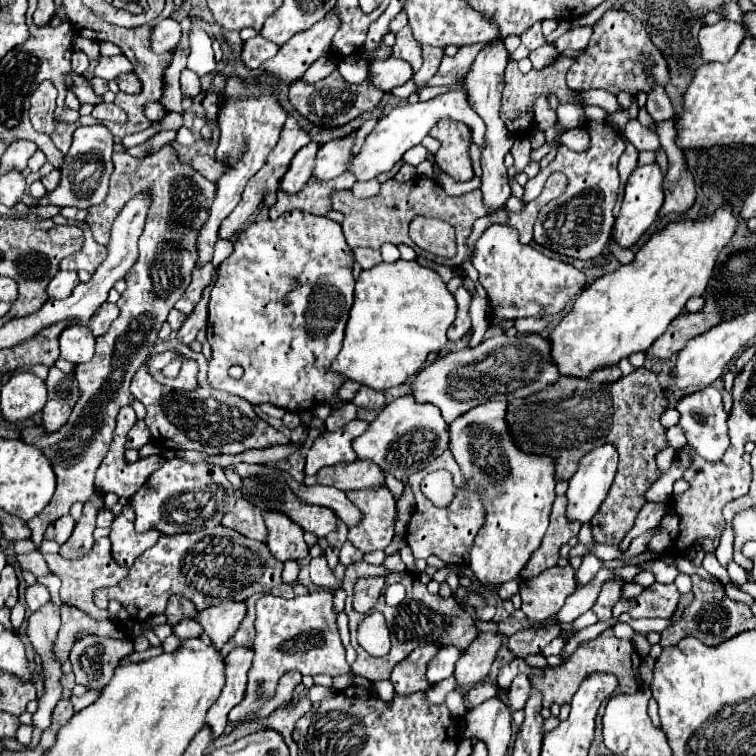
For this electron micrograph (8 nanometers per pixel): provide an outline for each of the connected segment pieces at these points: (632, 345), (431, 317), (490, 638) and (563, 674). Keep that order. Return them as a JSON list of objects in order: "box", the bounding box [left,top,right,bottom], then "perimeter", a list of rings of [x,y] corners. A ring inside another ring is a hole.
[{"box":[549,204,737,378],"perimeter":[[[723,204],[713,214],[705,214],[701,220],[675,220],[665,228],[651,234],[651,238],[637,250],[635,260],[597,278],[587,286],[581,296],[575,300],[573,310],[561,320],[561,324],[549,334],[551,352],[557,360],[559,372],[563,376],[587,378],[595,368],[605,364],[617,364],[621,358],[627,358],[633,352],[645,352],[665,330],[667,326],[685,310],[685,304],[693,296],[703,296],[707,282],[713,274],[719,252],[729,244],[737,230],[737,218],[731,204]]]},{"box":[331,260,457,390],"perimeter":[[[397,260],[393,264],[377,264],[371,270],[363,270],[355,284],[355,302],[351,308],[351,316],[347,322],[347,332],[343,340],[343,348],[331,364],[331,370],[337,370],[345,374],[349,380],[357,380],[365,386],[371,386],[375,390],[387,390],[393,386],[403,384],[405,380],[413,378],[421,368],[429,352],[441,350],[447,340],[447,330],[455,320],[457,302],[453,294],[449,292],[447,284],[441,280],[441,276],[421,266],[417,260]]]},{"box":[453,634,499,688],"perimeter":[[[479,634],[479,640],[475,640],[475,644],[471,644],[471,648],[467,648],[455,664],[453,676],[457,684],[463,688],[479,684],[489,674],[489,668],[499,652],[499,646],[499,634]]]},{"box":[529,628,641,708],"perimeter":[[[607,628],[597,638],[583,642],[565,664],[547,666],[547,668],[543,668],[543,674],[531,674],[529,682],[543,694],[543,706],[545,708],[549,708],[553,702],[557,702],[557,704],[569,702],[573,698],[575,690],[579,688],[581,680],[593,672],[615,672],[615,676],[619,678],[619,692],[635,694],[641,686],[639,672],[637,672],[639,664],[641,664],[641,656],[637,654],[635,646],[629,640],[621,640],[621,638],[613,636],[613,630]]]}]

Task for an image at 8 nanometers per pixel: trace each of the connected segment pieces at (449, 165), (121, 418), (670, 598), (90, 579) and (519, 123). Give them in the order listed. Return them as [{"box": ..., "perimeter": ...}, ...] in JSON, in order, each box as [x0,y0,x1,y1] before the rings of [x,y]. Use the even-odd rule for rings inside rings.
[{"box":[431,122,473,182],"perimeter":[[[459,122],[437,124],[431,132],[433,138],[441,142],[441,148],[435,154],[439,168],[457,182],[467,182],[473,178],[473,166],[469,158],[471,148],[471,128]]]},{"box":[95,408,165,498],"perimeter":[[[121,408],[119,410],[119,416],[117,416],[117,426],[115,426],[115,436],[113,436],[113,442],[111,442],[111,448],[107,452],[107,456],[103,458],[99,470],[97,470],[97,476],[95,476],[95,488],[103,494],[107,492],[113,492],[117,494],[119,498],[131,498],[147,480],[149,476],[163,466],[165,458],[161,456],[147,456],[147,458],[139,458],[137,462],[127,462],[125,460],[125,440],[127,440],[127,432],[131,430],[131,426],[135,424],[137,416],[135,416],[135,410],[133,408]]]},{"box":[613,584,681,618],"perimeter":[[[653,584],[651,588],[645,588],[637,598],[633,600],[619,600],[613,606],[613,616],[619,616],[623,612],[631,614],[631,618],[673,618],[673,612],[677,610],[681,592],[675,584]]]},{"box":[45,540,129,620],"perimeter":[[[97,540],[93,550],[85,558],[81,558],[81,560],[65,560],[59,554],[49,554],[49,556],[45,556],[45,562],[47,562],[49,570],[53,574],[57,574],[61,578],[61,582],[63,582],[63,586],[61,586],[61,600],[65,604],[71,604],[71,606],[79,608],[81,612],[89,614],[95,620],[107,619],[107,610],[99,610],[95,606],[93,592],[99,590],[99,588],[107,588],[107,586],[119,584],[127,576],[127,572],[129,572],[129,568],[117,564],[117,560],[113,558],[111,540]]]},{"box":[501,56,583,134],"perimeter":[[[557,56],[553,64],[549,64],[543,70],[531,70],[527,74],[521,74],[517,68],[517,62],[511,60],[505,68],[505,90],[503,90],[503,102],[501,102],[501,120],[505,122],[507,130],[513,134],[529,134],[533,128],[533,104],[539,96],[549,98],[551,94],[557,96],[559,104],[583,104],[577,90],[567,88],[565,74],[571,68],[575,58],[571,56]]]}]

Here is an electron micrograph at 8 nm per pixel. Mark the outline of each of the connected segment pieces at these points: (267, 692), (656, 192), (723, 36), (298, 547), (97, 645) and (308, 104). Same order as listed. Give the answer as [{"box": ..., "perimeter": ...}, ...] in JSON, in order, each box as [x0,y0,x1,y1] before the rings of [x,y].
[{"box":[229,590,351,728],"perimeter":[[[317,590],[317,592],[309,592],[305,596],[295,596],[291,600],[265,594],[257,600],[255,608],[257,608],[257,620],[255,620],[257,636],[253,642],[255,658],[253,658],[253,666],[249,670],[249,684],[247,684],[243,700],[229,712],[229,724],[233,724],[235,728],[245,724],[245,718],[257,720],[257,712],[265,706],[265,702],[269,702],[273,698],[273,690],[277,690],[277,682],[285,672],[297,670],[301,674],[311,674],[311,676],[327,674],[327,676],[335,678],[335,676],[347,674],[351,670],[349,664],[345,662],[345,648],[341,644],[341,636],[339,636],[339,628],[337,628],[337,612],[333,606],[331,592]]]},{"box":[613,162,665,248],"perimeter":[[[657,162],[647,164],[647,166],[637,166],[631,172],[631,176],[625,184],[625,196],[623,196],[621,212],[619,212],[615,226],[613,226],[613,236],[623,248],[633,246],[645,234],[645,230],[657,220],[659,210],[663,206],[663,198],[665,198],[663,182],[665,182],[665,174],[663,174],[663,170],[659,168]]]},{"box":[699,20,749,62],"perimeter":[[[719,20],[717,24],[711,24],[711,26],[705,24],[699,32],[703,60],[705,62],[729,62],[735,56],[745,36],[749,36],[749,32],[739,22]]]},{"box":[263,510,309,562],"perimeter":[[[277,510],[263,512],[263,518],[269,530],[267,546],[271,548],[277,560],[285,562],[285,560],[299,560],[307,556],[309,548],[303,542],[303,528],[299,528],[299,524],[295,524],[289,516]]]},{"box":[69,636,133,690],"perimeter":[[[85,636],[75,642],[69,660],[77,684],[87,686],[89,690],[103,688],[117,668],[119,660],[133,652],[133,642],[129,638],[115,640],[103,636]]]},{"box":[289,70,381,128],"perimeter":[[[333,70],[327,78],[315,82],[315,84],[307,84],[303,78],[291,82],[289,86],[289,100],[291,104],[311,122],[319,124],[321,128],[335,128],[341,124],[347,124],[349,120],[361,116],[363,112],[375,108],[381,100],[381,92],[377,88],[371,88],[371,84],[367,84],[367,80],[361,86],[351,86],[347,84],[341,74],[337,70]]]}]

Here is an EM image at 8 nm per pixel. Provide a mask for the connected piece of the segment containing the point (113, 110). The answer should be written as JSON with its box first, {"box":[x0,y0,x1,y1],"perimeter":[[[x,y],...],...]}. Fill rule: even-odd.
{"box":[91,102,127,124],"perimeter":[[[101,102],[101,104],[95,104],[91,116],[99,122],[105,122],[105,120],[111,120],[111,122],[117,122],[117,124],[125,124],[127,122],[127,112],[123,112],[119,106],[115,106],[113,102]]]}

